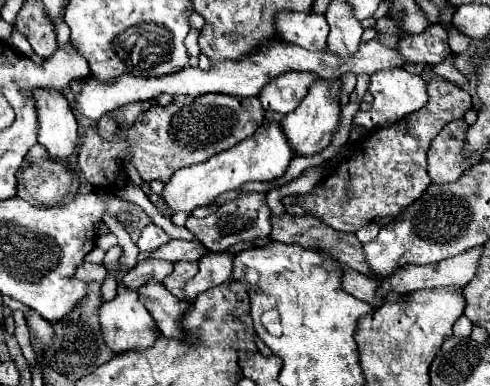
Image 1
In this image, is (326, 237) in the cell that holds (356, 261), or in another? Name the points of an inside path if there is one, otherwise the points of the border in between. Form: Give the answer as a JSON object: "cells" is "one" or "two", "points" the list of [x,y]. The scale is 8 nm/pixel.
{"cells":"one","points":[[346,257]]}

